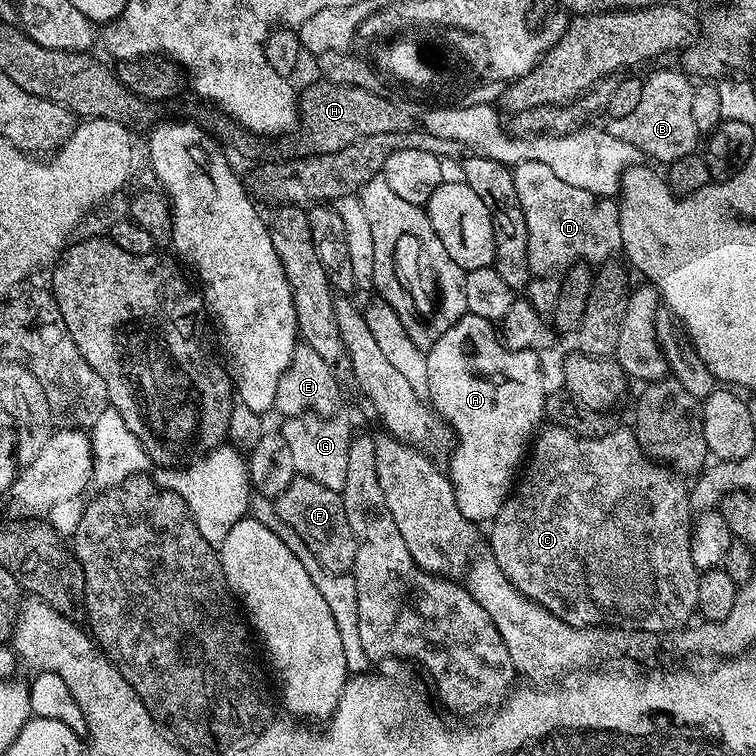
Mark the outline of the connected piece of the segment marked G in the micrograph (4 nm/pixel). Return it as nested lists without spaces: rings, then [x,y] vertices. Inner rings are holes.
[[[341,414],[317,416],[289,416],[278,430],[286,438],[286,446],[294,457],[297,473],[305,480],[313,480],[330,490],[343,493],[346,486],[346,466],[350,459],[350,442],[354,435],[352,424]]]

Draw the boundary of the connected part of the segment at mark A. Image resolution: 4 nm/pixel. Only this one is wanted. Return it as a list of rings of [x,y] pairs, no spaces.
[[[470,315],[463,316],[461,320],[454,322],[454,326],[450,326],[450,330],[446,330],[446,334],[442,334],[442,338],[438,338],[438,342],[434,342],[434,346],[427,349],[426,355],[428,357],[426,362],[426,374],[428,375],[427,399],[430,401],[436,415],[448,423],[449,428],[454,433],[454,447],[450,453],[450,459],[447,461],[449,464],[448,468],[446,467],[446,475],[451,480],[452,487],[456,490],[458,510],[462,510],[462,514],[466,514],[466,518],[470,521],[481,522],[480,520],[485,520],[485,522],[491,522],[496,519],[496,515],[500,513],[502,506],[508,501],[508,497],[514,488],[514,481],[521,471],[522,461],[533,443],[534,433],[541,427],[542,421],[540,419],[544,420],[546,416],[546,387],[544,388],[544,372],[540,369],[538,358],[540,356],[535,351],[508,348],[493,321]]]

